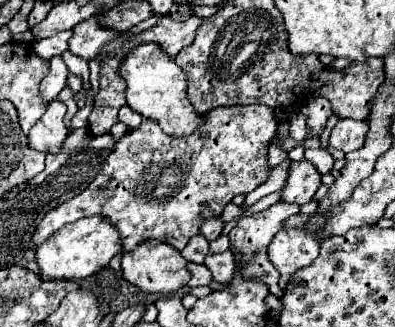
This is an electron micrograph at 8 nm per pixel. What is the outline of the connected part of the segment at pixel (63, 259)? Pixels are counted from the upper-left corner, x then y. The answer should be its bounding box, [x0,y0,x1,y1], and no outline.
[36,216,120,280]

